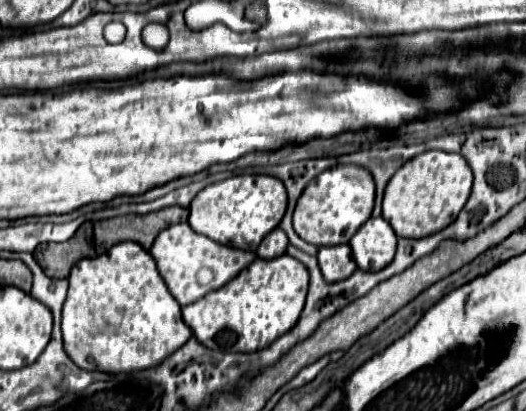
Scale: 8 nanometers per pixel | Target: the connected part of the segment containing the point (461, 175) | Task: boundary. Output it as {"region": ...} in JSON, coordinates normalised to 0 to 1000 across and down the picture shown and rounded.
{"region":[[[808,367],[785,387],[778,387],[740,440],[732,455],[732,479],[728,479],[728,533],[747,552],[755,577],[785,577],[800,582],[812,572],[823,572],[838,557],[846,557],[880,509],[880,499],[892,484],[899,450],[899,421],[888,392],[869,377],[869,372],[846,372],[846,367]]]}

